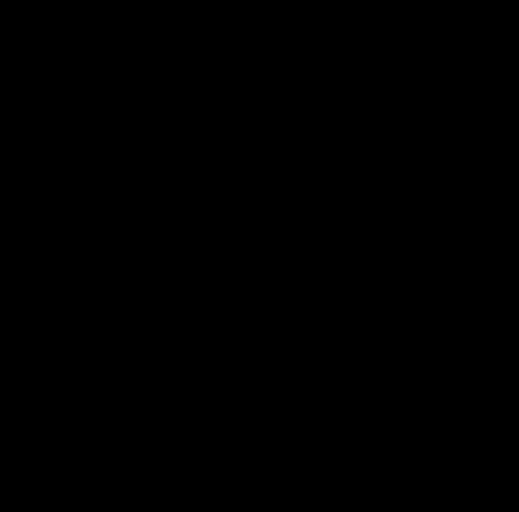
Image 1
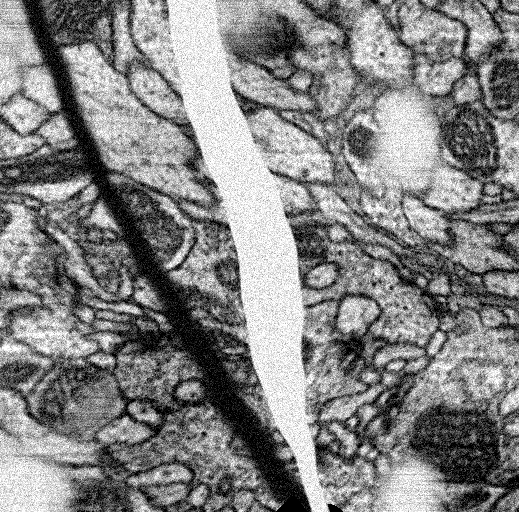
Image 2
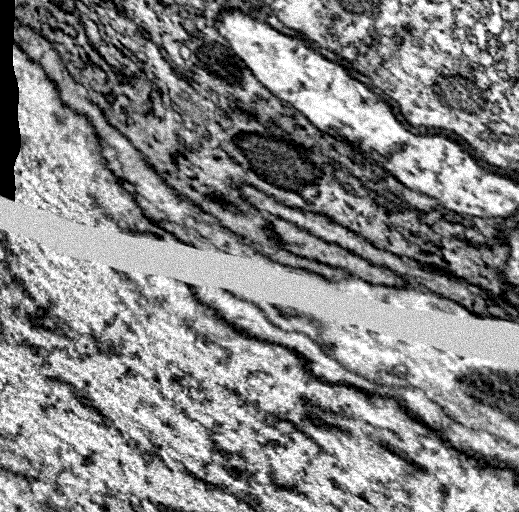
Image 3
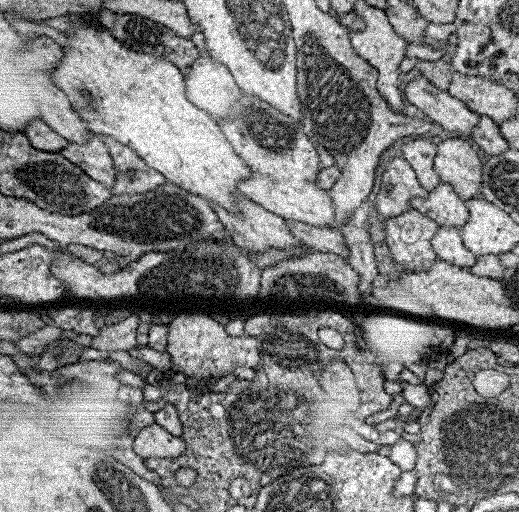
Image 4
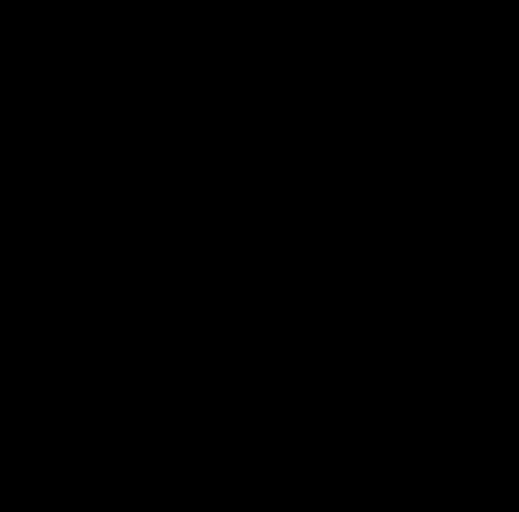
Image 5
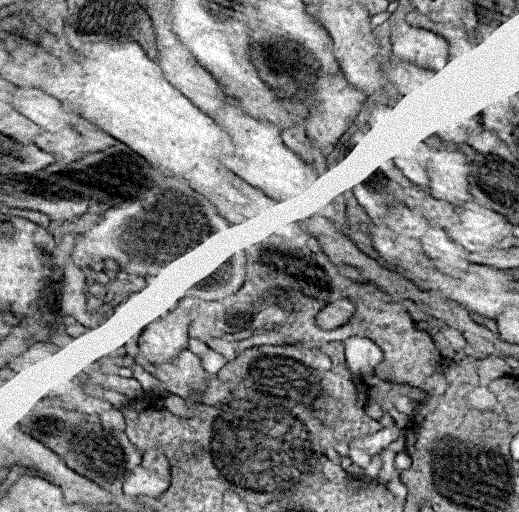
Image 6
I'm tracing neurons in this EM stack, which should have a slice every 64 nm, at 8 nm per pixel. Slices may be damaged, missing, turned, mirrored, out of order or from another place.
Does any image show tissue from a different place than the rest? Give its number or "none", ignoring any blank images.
3

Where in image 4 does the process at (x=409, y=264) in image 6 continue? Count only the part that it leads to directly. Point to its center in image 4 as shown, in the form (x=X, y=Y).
(x=410, y=235)

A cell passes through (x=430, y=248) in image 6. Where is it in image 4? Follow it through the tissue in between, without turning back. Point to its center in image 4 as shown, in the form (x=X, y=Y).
(x=446, y=241)

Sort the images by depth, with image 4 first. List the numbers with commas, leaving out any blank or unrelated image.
4, 6, 2

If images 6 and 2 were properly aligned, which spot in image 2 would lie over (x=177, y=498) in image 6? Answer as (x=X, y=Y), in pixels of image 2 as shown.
(x=168, y=441)

